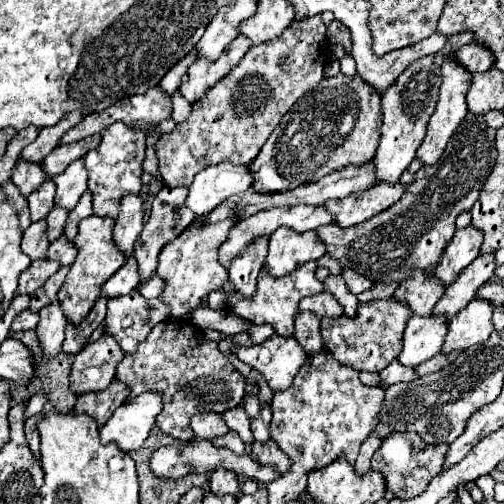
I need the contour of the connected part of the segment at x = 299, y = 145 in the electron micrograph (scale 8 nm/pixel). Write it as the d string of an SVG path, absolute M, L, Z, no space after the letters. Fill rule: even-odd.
M343 74L323 78L283 114L275 132L249 164L249 174L253 176L251 188L277 194L317 182L321 176L347 166L365 166L377 150L377 120L381 120L379 98L369 84L361 84L357 74L353 78Z

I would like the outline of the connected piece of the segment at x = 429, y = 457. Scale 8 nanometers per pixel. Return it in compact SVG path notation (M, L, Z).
M395 432L383 438L379 450L373 454L371 468L383 474L387 492L393 492L397 498L413 498L425 490L425 484L429 484L429 480L435 474L441 472L447 450L449 444L425 444L417 432L409 432L409 434Z

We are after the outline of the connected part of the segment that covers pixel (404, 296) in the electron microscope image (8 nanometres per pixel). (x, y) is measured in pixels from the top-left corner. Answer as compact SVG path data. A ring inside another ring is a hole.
M417 272L417 276L413 276L413 280L405 280L405 284L401 284L393 298L397 302L405 302L411 308L413 316L429 316L433 312L433 306L437 304L437 300L443 296L445 286L441 282L435 280L435 276L421 276L421 272Z

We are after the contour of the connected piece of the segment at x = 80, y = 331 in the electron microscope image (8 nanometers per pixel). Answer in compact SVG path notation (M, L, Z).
M97 300L95 306L91 308L89 316L77 326L73 328L71 324L65 330L65 342L63 342L63 352L65 354L77 354L83 350L87 338L91 336L91 332L101 324L101 320L105 318L105 304L107 300Z

